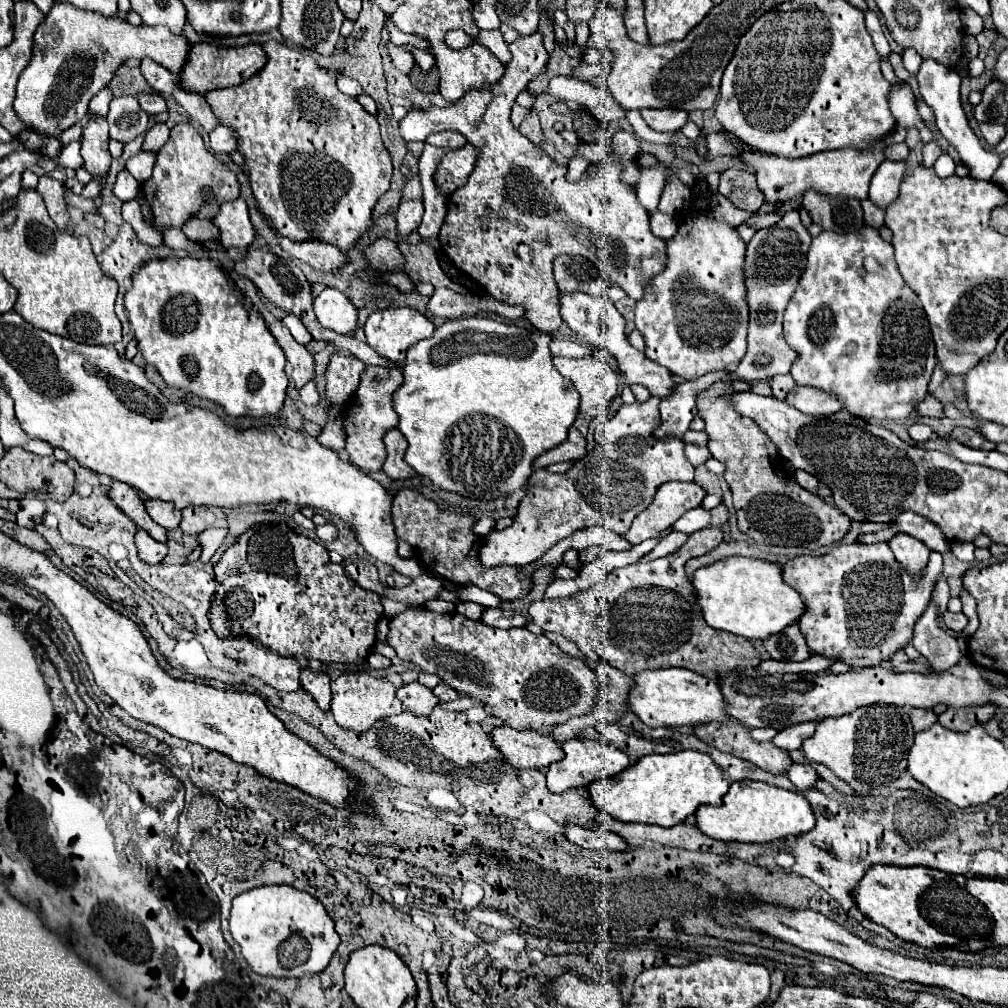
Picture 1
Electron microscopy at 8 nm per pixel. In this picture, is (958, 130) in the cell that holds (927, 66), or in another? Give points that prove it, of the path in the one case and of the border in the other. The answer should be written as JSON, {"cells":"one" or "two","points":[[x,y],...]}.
{"cells":"one","points":[[951,108]]}

